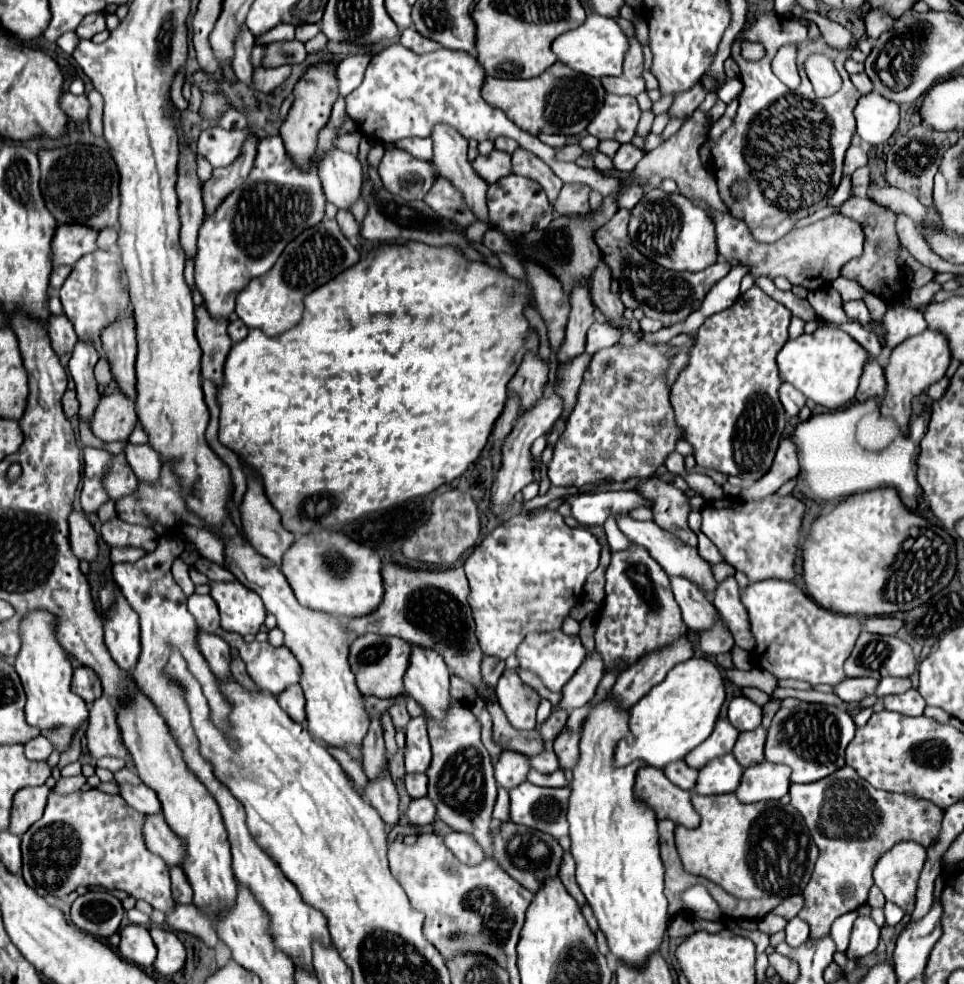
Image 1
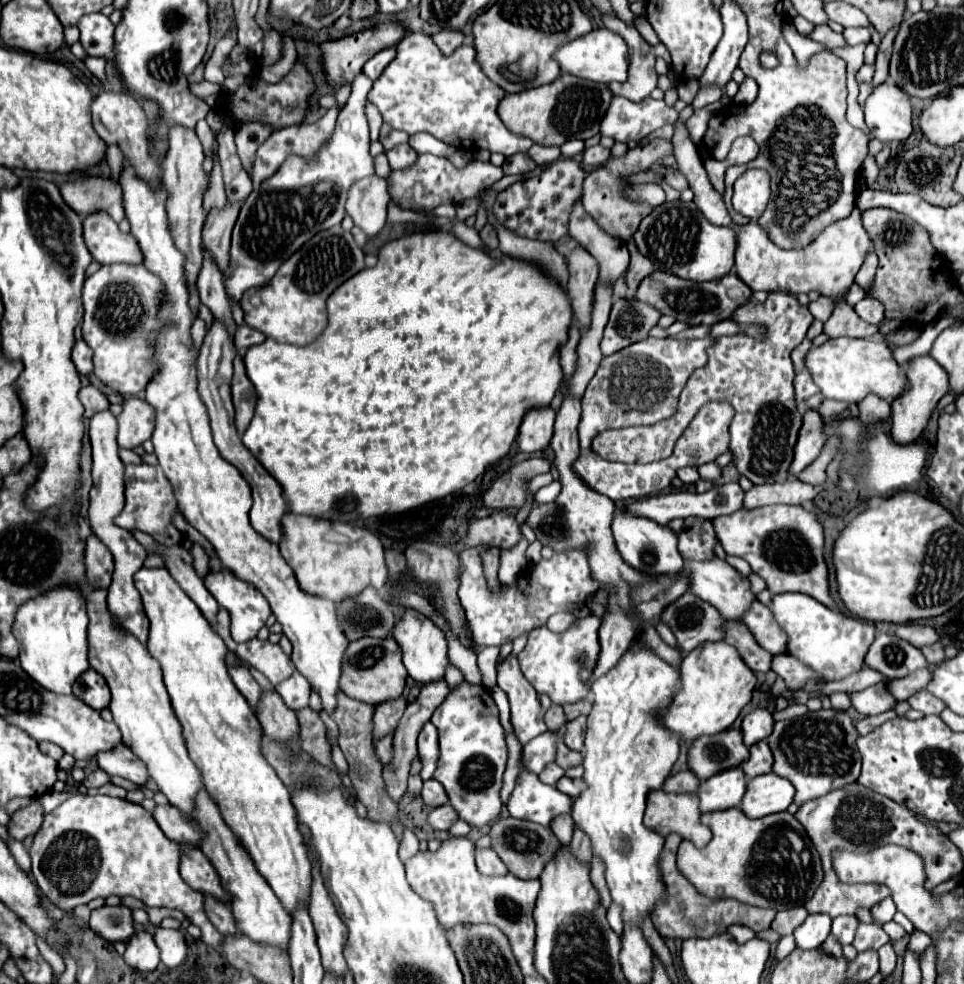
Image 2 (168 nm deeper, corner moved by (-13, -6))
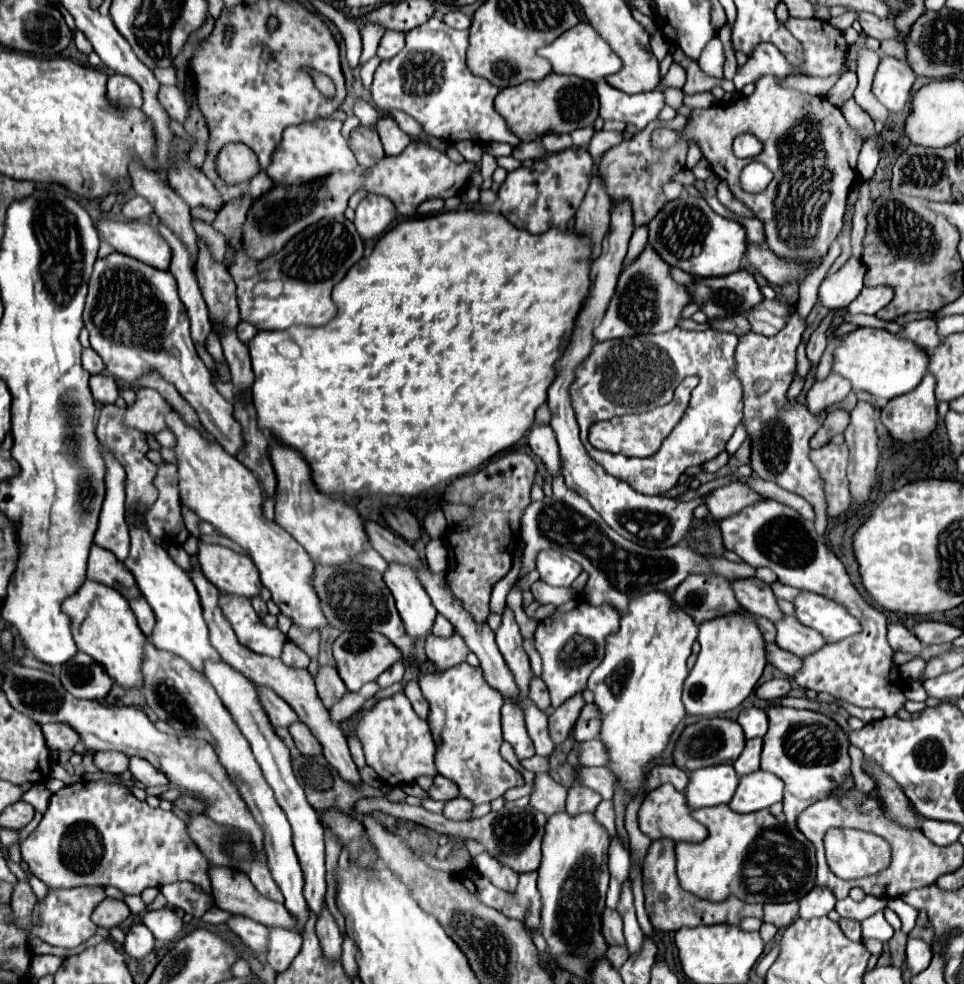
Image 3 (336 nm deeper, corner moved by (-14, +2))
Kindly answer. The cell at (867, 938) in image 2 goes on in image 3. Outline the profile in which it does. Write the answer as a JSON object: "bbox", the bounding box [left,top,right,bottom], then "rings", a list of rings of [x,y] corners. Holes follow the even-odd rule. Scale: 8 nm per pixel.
{"bbox":[862,911,894,941],"rings":[[[878,911],[876,915],[862,921],[862,937],[876,937],[880,941],[888,941],[894,935],[894,929],[884,919],[884,913]]]}

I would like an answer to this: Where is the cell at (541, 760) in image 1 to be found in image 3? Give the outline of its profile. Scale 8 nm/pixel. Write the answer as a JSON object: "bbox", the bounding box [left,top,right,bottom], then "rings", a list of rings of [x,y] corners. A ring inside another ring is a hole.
{"bbox":[520,755,550,773],"rings":[[[534,755],[534,757],[530,757],[530,759],[522,759],[522,761],[520,761],[520,767],[526,769],[526,771],[530,771],[530,773],[548,773],[550,763],[548,763],[546,757]]]}

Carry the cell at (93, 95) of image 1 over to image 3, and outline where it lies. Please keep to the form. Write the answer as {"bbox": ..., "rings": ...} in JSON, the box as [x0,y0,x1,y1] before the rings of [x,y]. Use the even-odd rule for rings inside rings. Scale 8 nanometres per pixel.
{"bbox":[98,217,172,269],"rings":[[[100,217],[98,231],[118,253],[140,259],[156,269],[168,269],[172,249],[156,227],[148,223],[112,221],[108,217]]]}

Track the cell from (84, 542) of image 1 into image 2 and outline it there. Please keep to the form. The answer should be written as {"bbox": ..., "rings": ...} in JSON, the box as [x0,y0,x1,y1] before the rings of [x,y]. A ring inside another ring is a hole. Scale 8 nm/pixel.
{"bbox":[85,535,113,589],"rings":[[[89,535],[87,547],[85,547],[85,567],[87,567],[87,579],[97,589],[109,587],[111,573],[113,573],[113,555],[107,551],[107,547],[101,543],[97,535]]]}

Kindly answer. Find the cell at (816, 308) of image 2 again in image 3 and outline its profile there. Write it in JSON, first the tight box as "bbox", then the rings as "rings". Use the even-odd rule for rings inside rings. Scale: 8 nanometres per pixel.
{"bbox":[818,257,866,309],"rings":[[[850,257],[836,273],[826,275],[826,279],[822,281],[818,291],[820,303],[826,305],[826,309],[848,307],[864,287],[864,273],[866,267],[860,263],[860,259]]]}

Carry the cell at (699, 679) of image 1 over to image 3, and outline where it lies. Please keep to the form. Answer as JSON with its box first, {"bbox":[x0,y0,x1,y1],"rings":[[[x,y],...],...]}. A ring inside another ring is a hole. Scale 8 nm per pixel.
{"bbox":[682,613,766,715],"rings":[[[746,613],[720,615],[720,619],[708,619],[708,623],[700,623],[698,643],[700,653],[684,681],[682,703],[692,715],[724,715],[726,711],[738,707],[758,683],[766,665],[766,641],[758,629],[756,617]]]}

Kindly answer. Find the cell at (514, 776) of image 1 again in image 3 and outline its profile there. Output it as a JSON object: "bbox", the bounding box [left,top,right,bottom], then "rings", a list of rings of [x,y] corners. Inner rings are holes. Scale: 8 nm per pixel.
{"bbox":[548,691,586,745],"rings":[[[580,691],[572,699],[566,699],[558,709],[554,709],[550,713],[548,727],[550,727],[552,741],[556,745],[560,745],[568,737],[568,733],[574,727],[574,723],[576,723],[576,719],[578,719],[578,715],[580,715],[580,711],[582,711],[584,705],[586,705],[586,701],[584,701],[582,691]]]}

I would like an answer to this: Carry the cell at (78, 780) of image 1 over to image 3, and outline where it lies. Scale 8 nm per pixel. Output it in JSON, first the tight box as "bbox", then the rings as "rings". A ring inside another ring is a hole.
{"bbox":[94,751,128,773],"rings":[[[102,751],[94,755],[94,765],[98,771],[106,773],[124,773],[128,769],[128,755],[124,753],[114,753],[114,751]]]}

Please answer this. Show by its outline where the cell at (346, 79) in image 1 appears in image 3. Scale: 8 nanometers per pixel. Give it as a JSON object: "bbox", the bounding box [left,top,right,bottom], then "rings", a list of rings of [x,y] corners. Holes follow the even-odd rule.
{"bbox":[378,29,406,59],"rings":[[[388,29],[378,45],[378,57],[380,59],[392,59],[394,55],[398,55],[404,49],[406,43],[406,33],[404,31],[392,31]]]}

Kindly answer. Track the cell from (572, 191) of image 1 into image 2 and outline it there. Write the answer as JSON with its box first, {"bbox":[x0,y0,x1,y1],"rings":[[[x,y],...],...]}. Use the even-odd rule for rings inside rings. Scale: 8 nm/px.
{"bbox":[581,139,673,239],"rings":[[[655,139],[651,141],[649,145],[645,147],[635,147],[635,149],[629,149],[623,157],[619,159],[609,159],[609,163],[605,163],[603,167],[599,167],[597,171],[589,173],[583,181],[583,193],[581,193],[581,199],[583,199],[583,207],[585,211],[607,231],[611,233],[613,237],[617,239],[629,239],[633,237],[635,229],[639,227],[641,219],[647,217],[651,213],[649,205],[641,205],[641,203],[631,203],[627,201],[619,191],[621,187],[625,185],[625,177],[631,175],[631,173],[639,173],[639,171],[647,171],[651,163],[655,163],[657,159],[665,157],[673,153],[673,145],[671,141],[665,141],[665,139]]]}

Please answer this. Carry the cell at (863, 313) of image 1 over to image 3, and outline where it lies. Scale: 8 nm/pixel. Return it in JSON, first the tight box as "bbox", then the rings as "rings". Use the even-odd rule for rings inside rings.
{"bbox":[848,287,892,315],"rings":[[[872,287],[862,289],[862,293],[848,305],[848,313],[866,313],[876,315],[882,307],[886,307],[892,301],[892,287]]]}

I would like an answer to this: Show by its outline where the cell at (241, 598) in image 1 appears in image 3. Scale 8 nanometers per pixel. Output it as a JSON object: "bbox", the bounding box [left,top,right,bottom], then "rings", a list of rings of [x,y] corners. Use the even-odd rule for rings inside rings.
{"bbox":[198,541,260,599],"rings":[[[198,541],[198,563],[204,577],[220,591],[244,595],[248,599],[260,595],[260,575],[250,557],[222,545]]]}

